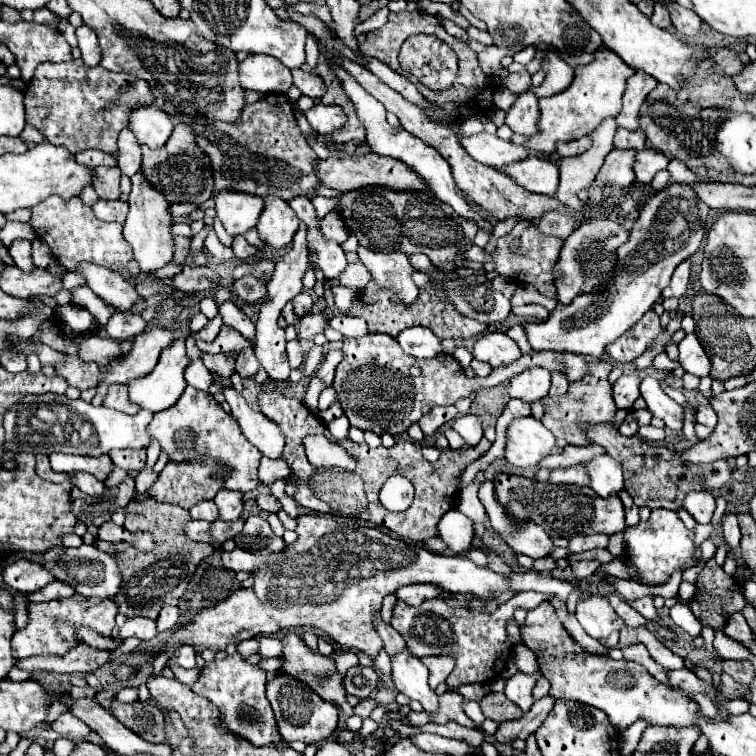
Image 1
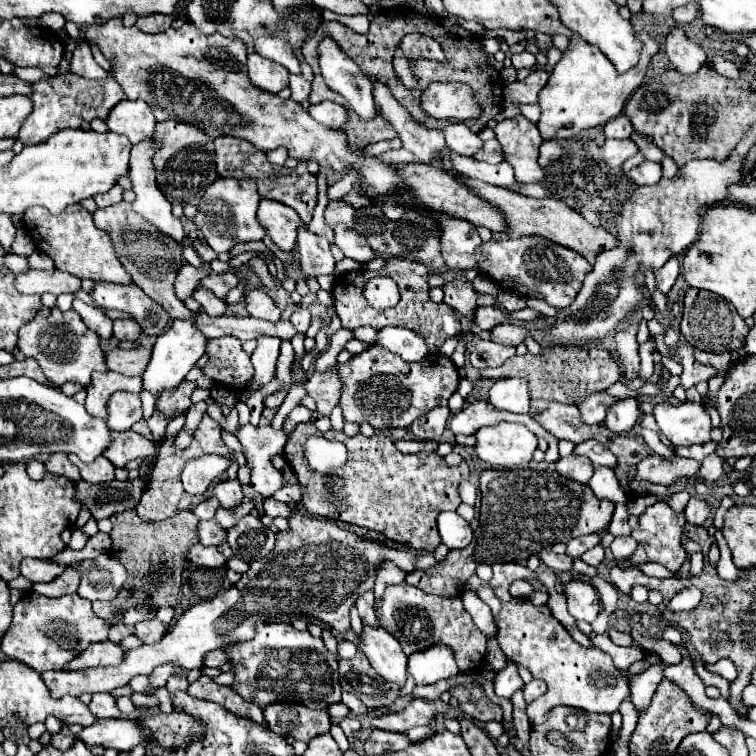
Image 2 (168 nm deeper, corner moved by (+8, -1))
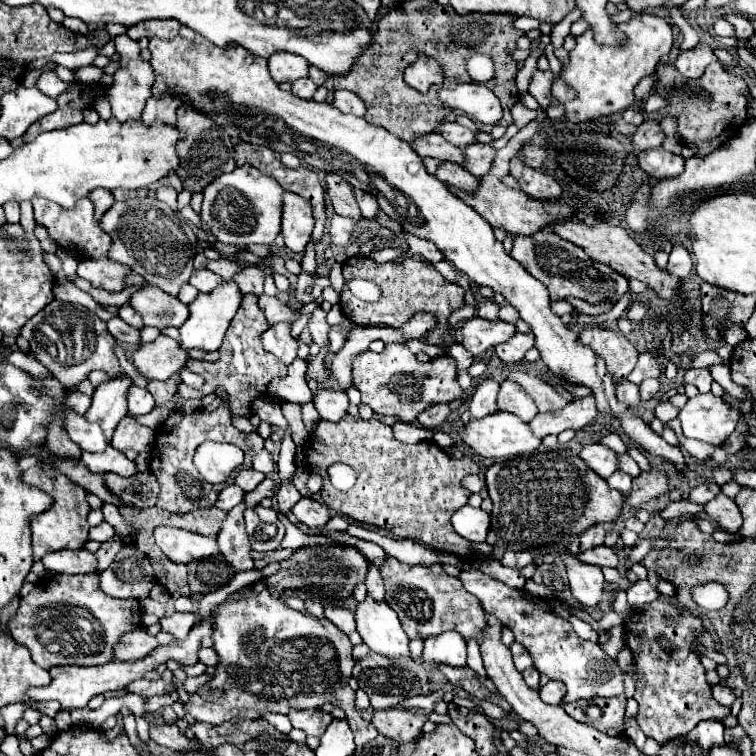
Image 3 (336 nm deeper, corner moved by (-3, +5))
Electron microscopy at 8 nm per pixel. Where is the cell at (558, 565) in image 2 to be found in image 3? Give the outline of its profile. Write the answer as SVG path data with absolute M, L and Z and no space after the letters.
M601 545L601 547L595 547L595 549L589 549L589 551L581 551L575 555L581 563L587 563L587 565L607 565L607 567L615 567L617 565L617 555L613 549Z

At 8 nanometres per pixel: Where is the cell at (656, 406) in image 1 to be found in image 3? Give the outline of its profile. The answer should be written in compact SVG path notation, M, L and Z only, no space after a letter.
M713 393L697 395L685 403L677 419L681 421L683 435L699 439L709 445L723 445L723 441L735 431L739 413L731 409L721 397Z

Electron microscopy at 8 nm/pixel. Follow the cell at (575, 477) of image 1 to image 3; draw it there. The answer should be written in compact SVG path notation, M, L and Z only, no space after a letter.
M585 445L579 453L579 457L591 467L595 469L595 473L603 479L607 479L615 469L617 469L617 455L603 447L603 445Z

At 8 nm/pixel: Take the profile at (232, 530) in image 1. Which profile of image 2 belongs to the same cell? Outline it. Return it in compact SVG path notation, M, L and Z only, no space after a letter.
M246 497L246 499L244 499L238 507L234 507L234 509L218 509L218 511L216 511L216 521L220 523L220 527L230 529L230 527L234 527L234 525L238 523L240 517L248 515L250 509L254 509L254 499L248 499L248 497Z

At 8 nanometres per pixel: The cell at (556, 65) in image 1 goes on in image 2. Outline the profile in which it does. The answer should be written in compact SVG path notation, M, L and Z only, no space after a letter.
M536 69L532 75L528 75L524 81L514 81L504 87L504 97L514 103L536 103L540 89L548 81L548 71Z

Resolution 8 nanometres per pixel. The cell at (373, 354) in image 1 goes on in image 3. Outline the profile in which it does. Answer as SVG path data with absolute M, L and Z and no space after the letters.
M387 343L381 353L361 353L355 359L353 383L361 391L361 403L369 405L377 415L397 417L405 423L413 423L431 405L463 399L463 389L457 383L457 361L451 355L439 355L423 363L401 343Z

